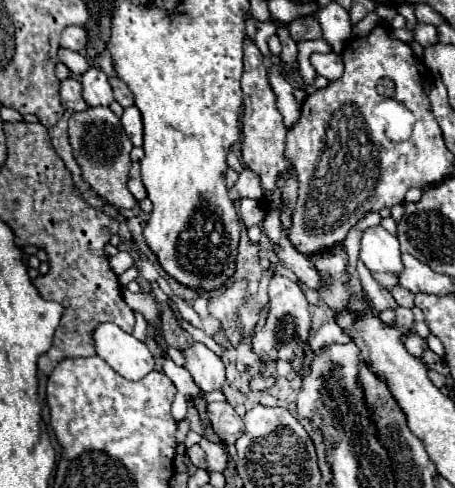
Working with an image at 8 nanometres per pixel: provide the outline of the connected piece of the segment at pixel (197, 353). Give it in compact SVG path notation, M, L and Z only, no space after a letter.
M192 343L188 349L182 351L184 359L186 359L186 369L190 371L192 379L196 381L196 385L202 391L214 391L214 389L222 389L224 385L224 365L220 361L220 357L210 351L204 343Z

